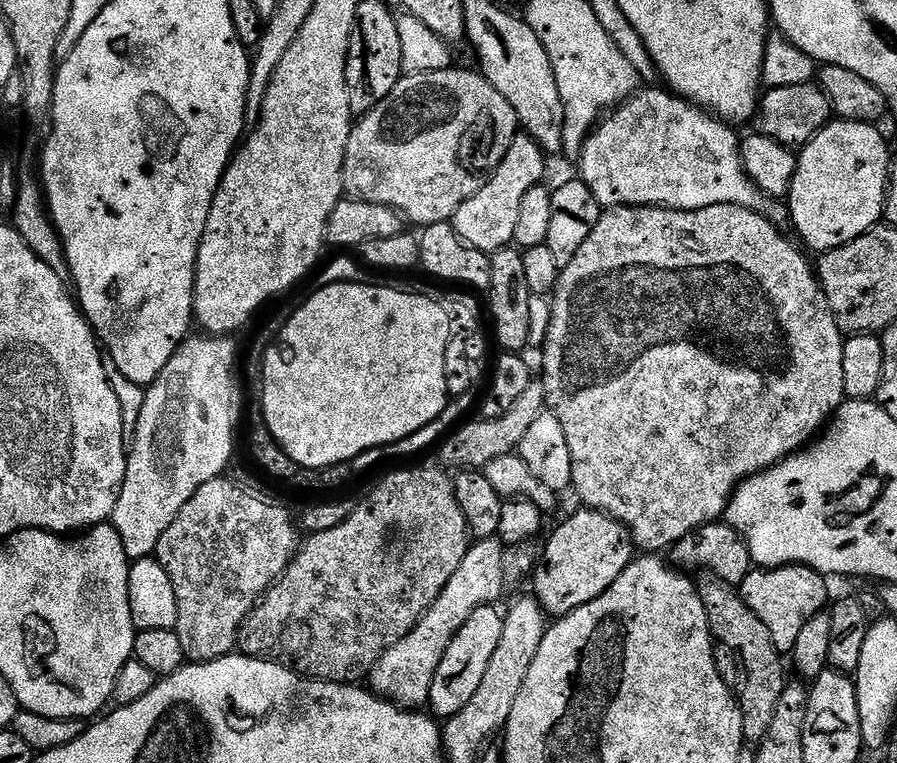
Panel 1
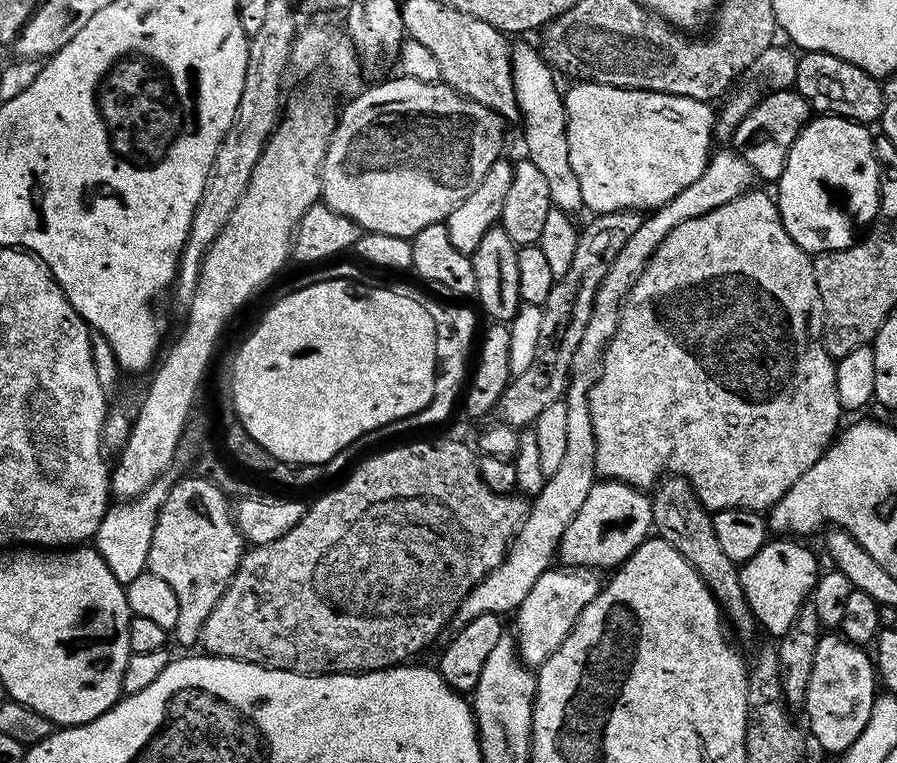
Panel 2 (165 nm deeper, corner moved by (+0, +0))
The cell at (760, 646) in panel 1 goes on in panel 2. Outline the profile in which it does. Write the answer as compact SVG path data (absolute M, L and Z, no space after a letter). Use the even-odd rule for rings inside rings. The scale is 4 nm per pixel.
M680 476L665 479L655 489L652 509L655 535L670 542L670 546L674 546L674 550L678 550L678 554L682 554L682 558L689 560L694 570L698 570L698 574L720 604L723 615L731 623L732 620L736 623L741 638L754 639L756 632L758 633L758 625L756 615L752 613L752 607L746 598L746 590L742 586L740 568L734 562L730 562L730 558L726 558L726 550L722 550L722 542L718 542L718 533L714 530L713 513L704 507L704 503L693 490L692 483Z

